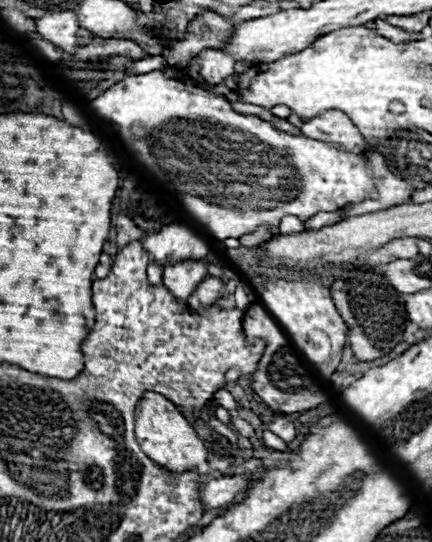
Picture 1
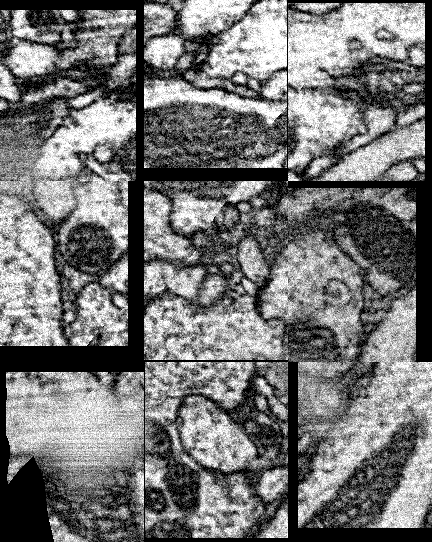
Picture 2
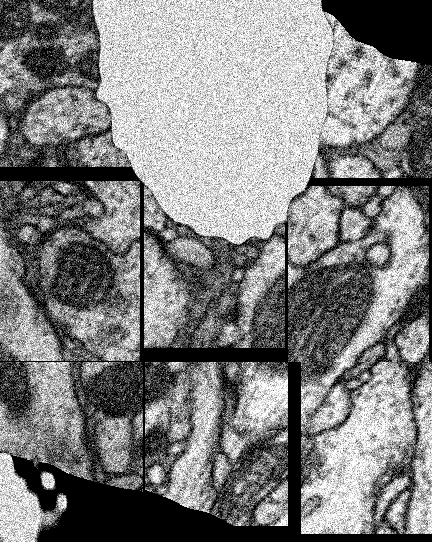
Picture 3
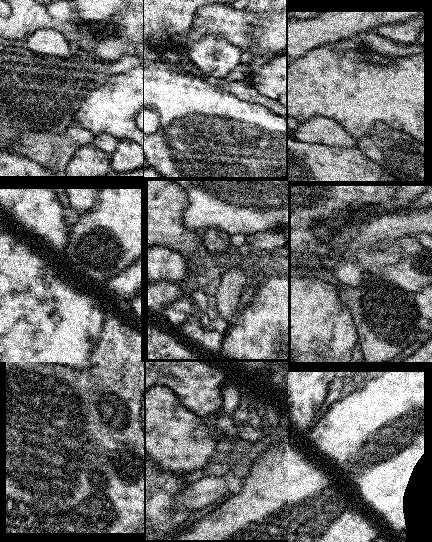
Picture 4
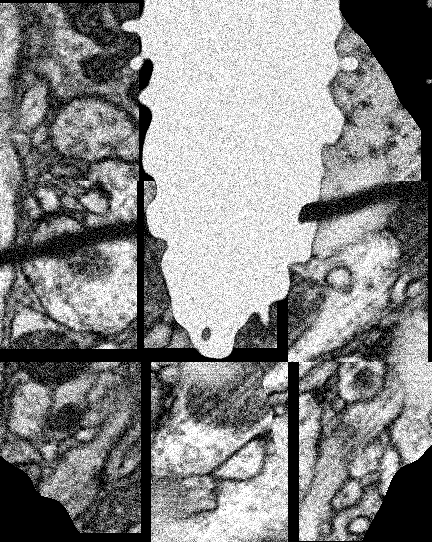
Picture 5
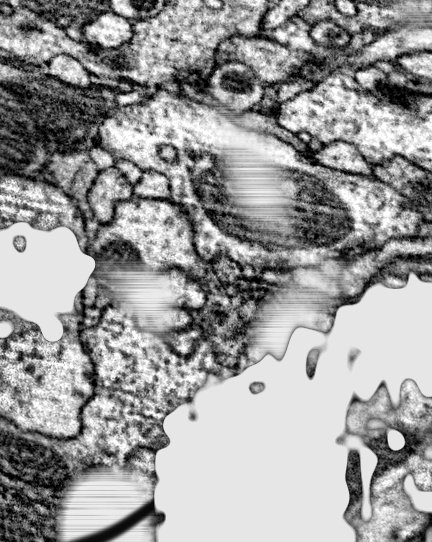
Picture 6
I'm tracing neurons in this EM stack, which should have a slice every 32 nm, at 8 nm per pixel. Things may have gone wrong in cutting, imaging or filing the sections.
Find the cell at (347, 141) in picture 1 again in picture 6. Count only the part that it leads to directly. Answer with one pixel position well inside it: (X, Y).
(338, 157)

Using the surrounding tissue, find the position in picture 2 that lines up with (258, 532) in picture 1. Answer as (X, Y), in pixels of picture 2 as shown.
(332, 502)

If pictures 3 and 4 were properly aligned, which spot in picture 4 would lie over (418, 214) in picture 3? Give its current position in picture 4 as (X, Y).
(97, 95)

